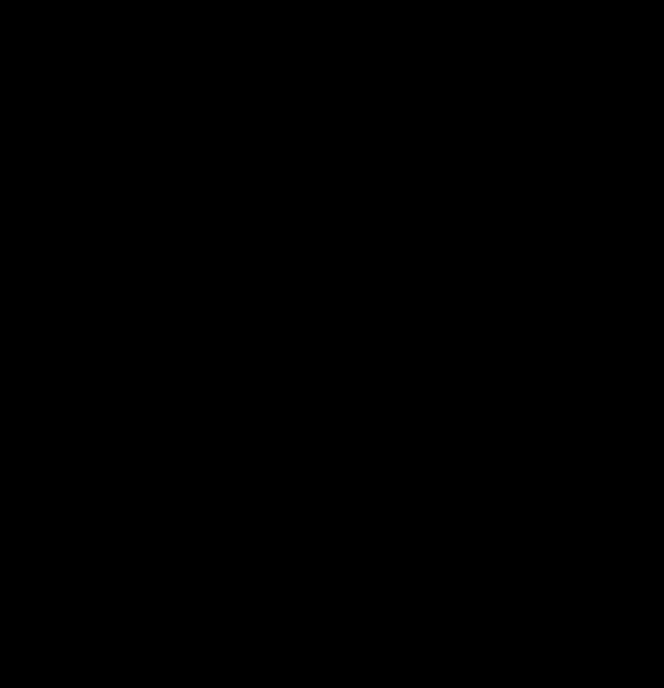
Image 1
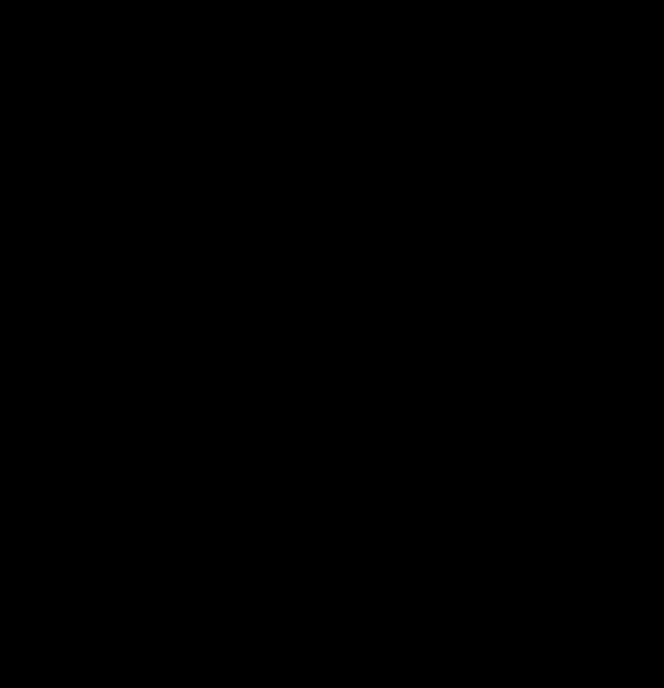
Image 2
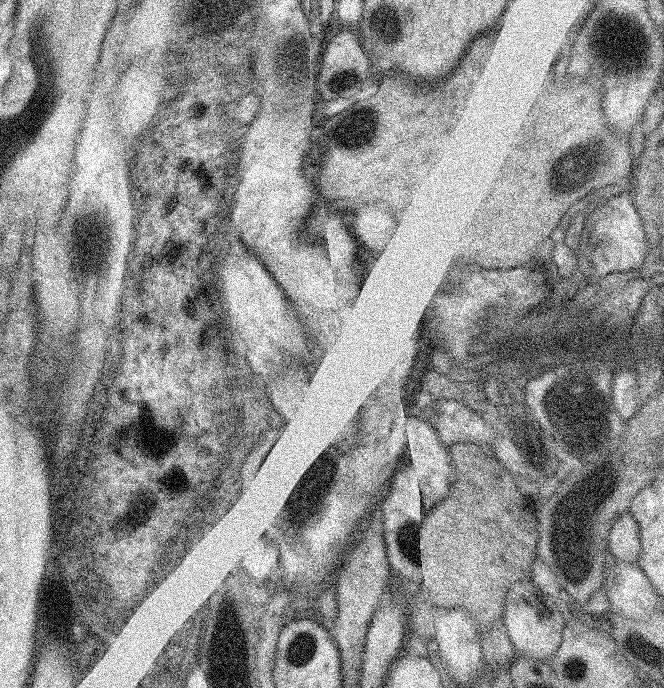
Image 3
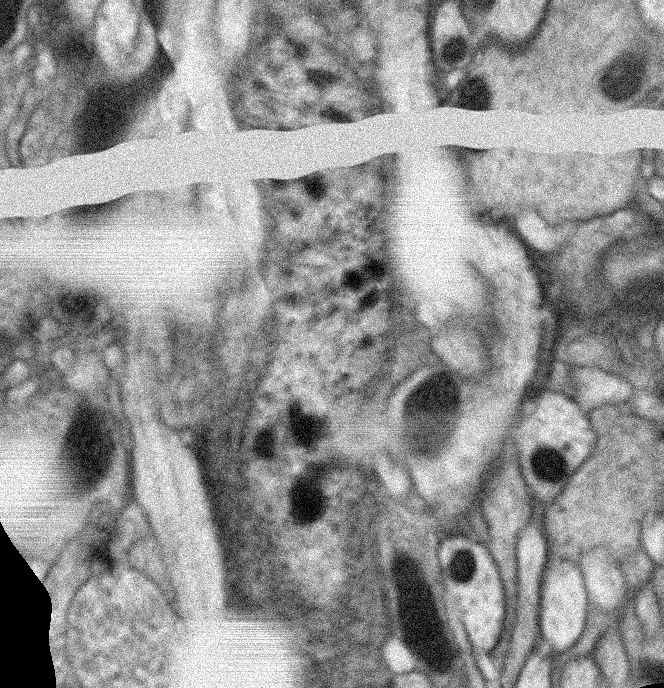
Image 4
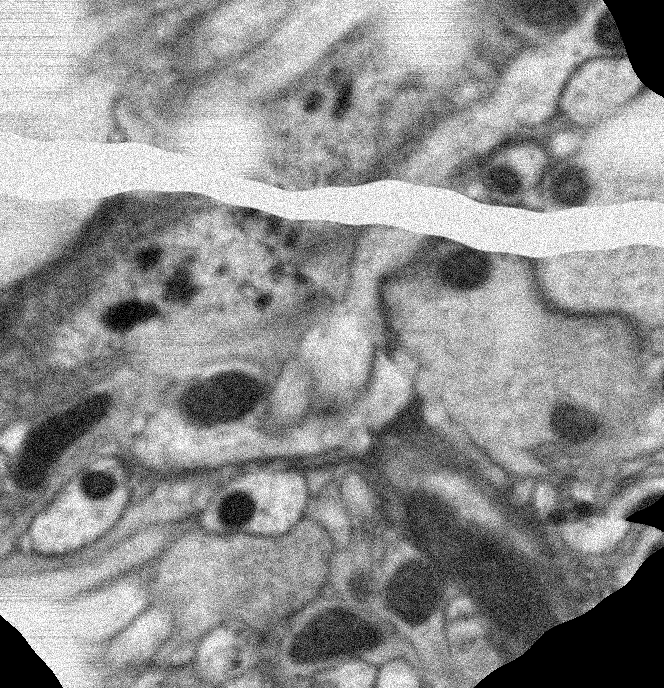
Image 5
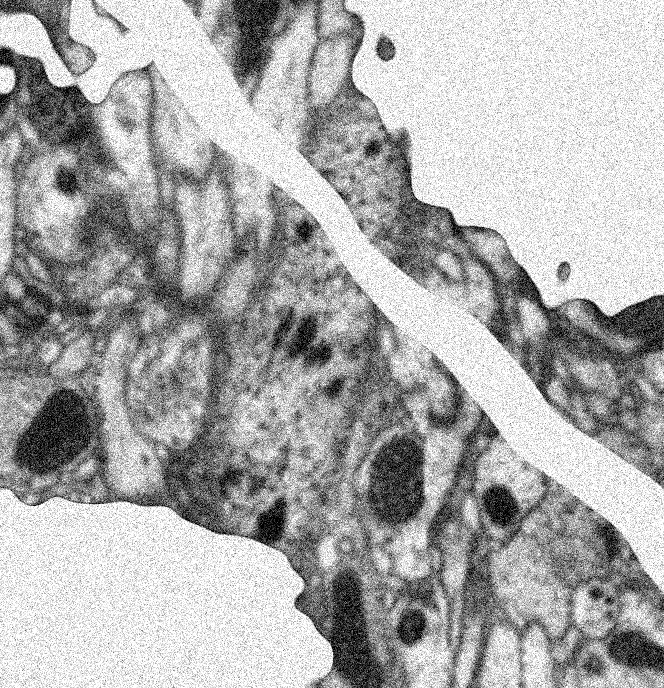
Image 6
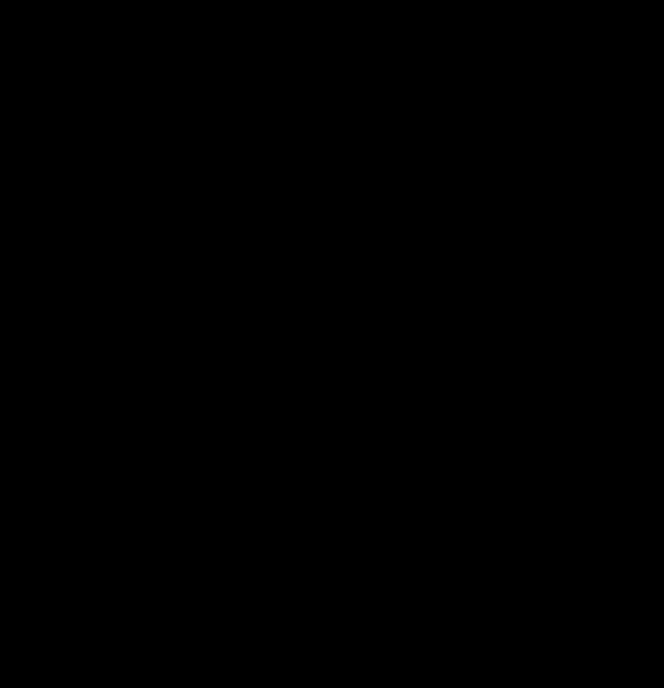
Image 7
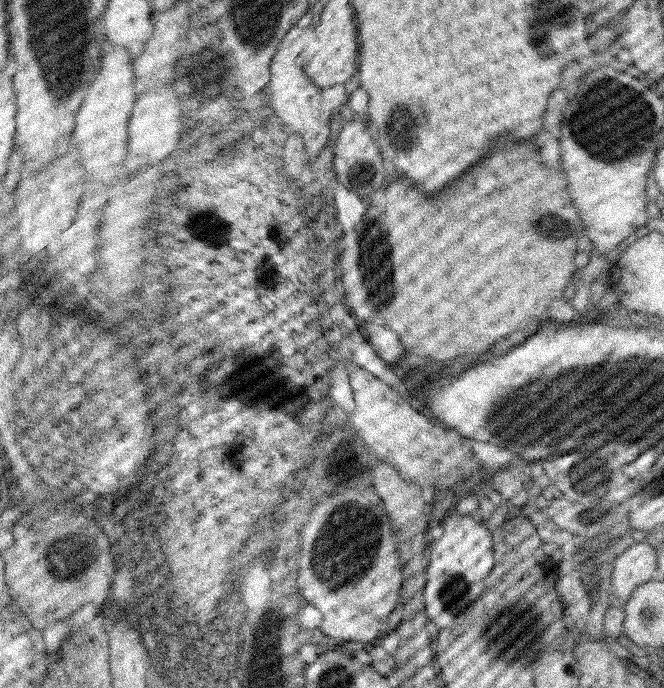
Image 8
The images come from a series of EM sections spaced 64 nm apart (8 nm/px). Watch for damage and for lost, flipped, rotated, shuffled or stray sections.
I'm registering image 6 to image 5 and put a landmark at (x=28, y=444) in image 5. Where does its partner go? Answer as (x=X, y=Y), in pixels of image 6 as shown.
(x=341, y=669)

